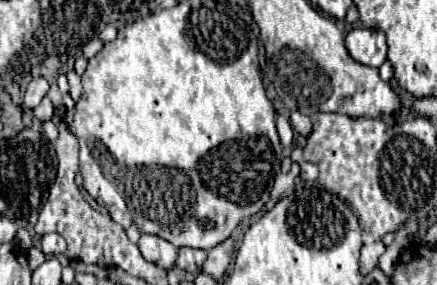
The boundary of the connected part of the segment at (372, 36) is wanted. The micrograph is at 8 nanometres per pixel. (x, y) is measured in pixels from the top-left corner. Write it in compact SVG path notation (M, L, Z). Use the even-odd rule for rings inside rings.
M355 28L345 36L347 52L353 60L379 68L387 60L387 42L385 34L371 28Z

